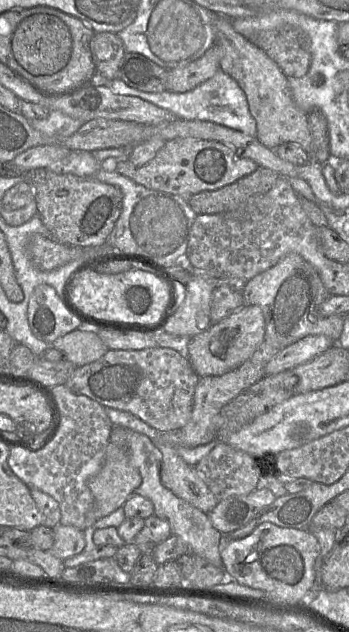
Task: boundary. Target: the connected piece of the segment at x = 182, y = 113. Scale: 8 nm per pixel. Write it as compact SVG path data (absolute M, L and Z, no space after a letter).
M221 69L213 77L187 92L171 92L167 90L158 93L143 92L129 87L119 78L111 82L110 85L119 94L138 97L171 111L180 119L210 121L250 136L255 136L257 132L256 121L250 113L244 91L231 76Z

